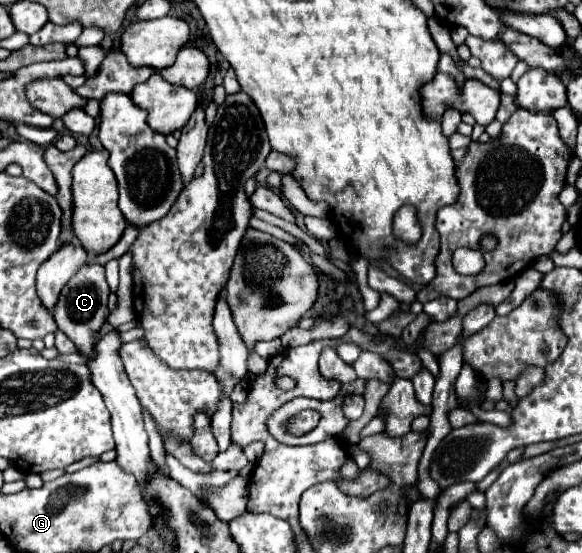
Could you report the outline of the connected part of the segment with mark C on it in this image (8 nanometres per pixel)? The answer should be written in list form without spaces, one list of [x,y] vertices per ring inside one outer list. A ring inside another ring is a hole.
[[[85,265],[79,269],[79,273],[65,285],[59,303],[53,311],[57,327],[77,345],[77,351],[87,359],[95,357],[95,341],[97,333],[107,321],[109,309],[107,309],[107,297],[109,297],[109,285],[105,281],[105,269],[101,265]]]

